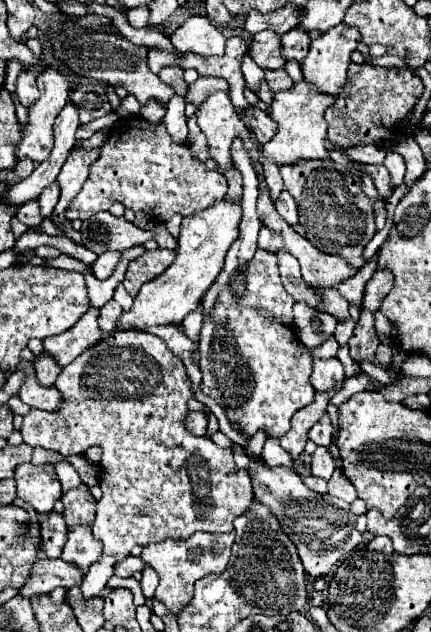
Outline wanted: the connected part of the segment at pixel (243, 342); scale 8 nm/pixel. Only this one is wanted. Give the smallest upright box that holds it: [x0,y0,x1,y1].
[200,250,314,438]

